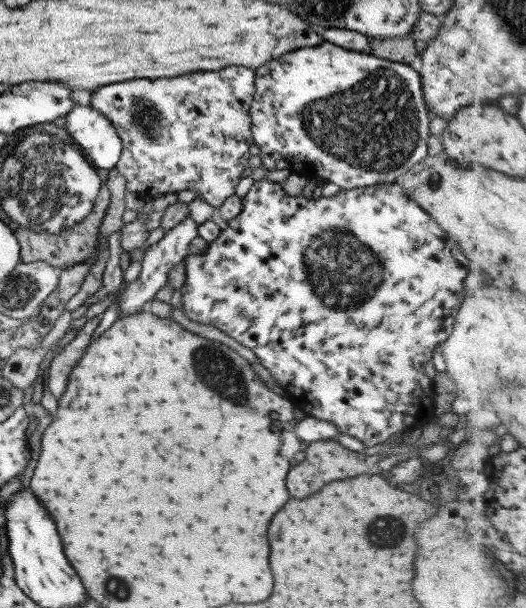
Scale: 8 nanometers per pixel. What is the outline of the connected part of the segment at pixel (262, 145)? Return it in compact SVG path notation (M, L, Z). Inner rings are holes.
M323 42L317 47L291 51L264 63L254 72L255 92L250 107L253 141L260 149L263 166L270 173L289 170L307 180L335 183L348 190L393 183L399 175L427 157L431 137L429 111L420 73L410 64Z

